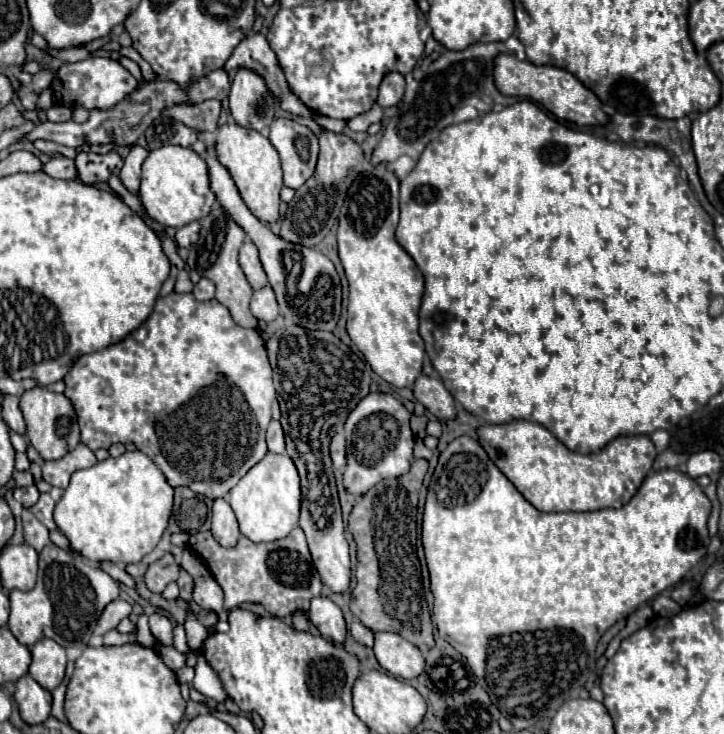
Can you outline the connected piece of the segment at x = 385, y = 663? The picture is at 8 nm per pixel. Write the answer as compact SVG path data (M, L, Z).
M377 632L373 650L375 650L379 664L387 672L391 672L393 676L413 680L425 668L425 660L423 660L421 650L415 644L401 638L399 634Z

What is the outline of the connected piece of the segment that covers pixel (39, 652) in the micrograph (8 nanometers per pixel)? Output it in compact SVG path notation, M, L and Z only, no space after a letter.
M41 638L31 646L33 662L29 666L29 676L43 684L43 688L53 690L65 678L67 656L65 648L51 638Z

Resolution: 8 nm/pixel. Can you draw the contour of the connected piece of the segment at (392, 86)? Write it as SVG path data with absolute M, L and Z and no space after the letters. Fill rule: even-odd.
M389 72L389 74L381 80L377 104L379 104L381 108L395 106L395 104L403 98L403 92L405 92L405 78L403 78L399 72Z

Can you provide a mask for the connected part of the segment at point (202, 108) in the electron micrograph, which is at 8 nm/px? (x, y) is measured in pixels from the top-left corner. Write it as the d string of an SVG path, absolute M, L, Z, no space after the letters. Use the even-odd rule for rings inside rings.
M205 100L203 104L195 104L195 106L167 108L167 112L163 112L163 116L171 116L175 120L181 120L185 126L189 126L197 132L215 132L219 112L221 112L219 100Z

